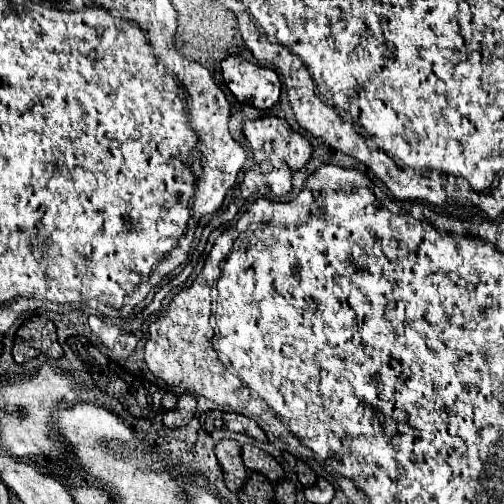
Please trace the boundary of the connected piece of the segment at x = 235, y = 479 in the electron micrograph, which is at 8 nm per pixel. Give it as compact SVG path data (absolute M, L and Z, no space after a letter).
M221 440L215 446L215 454L223 468L227 488L237 492L249 478L249 472L241 460L241 446L235 440Z

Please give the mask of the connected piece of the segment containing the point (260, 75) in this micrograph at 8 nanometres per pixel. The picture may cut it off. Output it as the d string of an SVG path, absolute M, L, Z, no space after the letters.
M227 56L221 62L221 68L227 88L239 102L253 104L259 110L269 110L279 102L281 82L275 70L251 64L235 56Z

